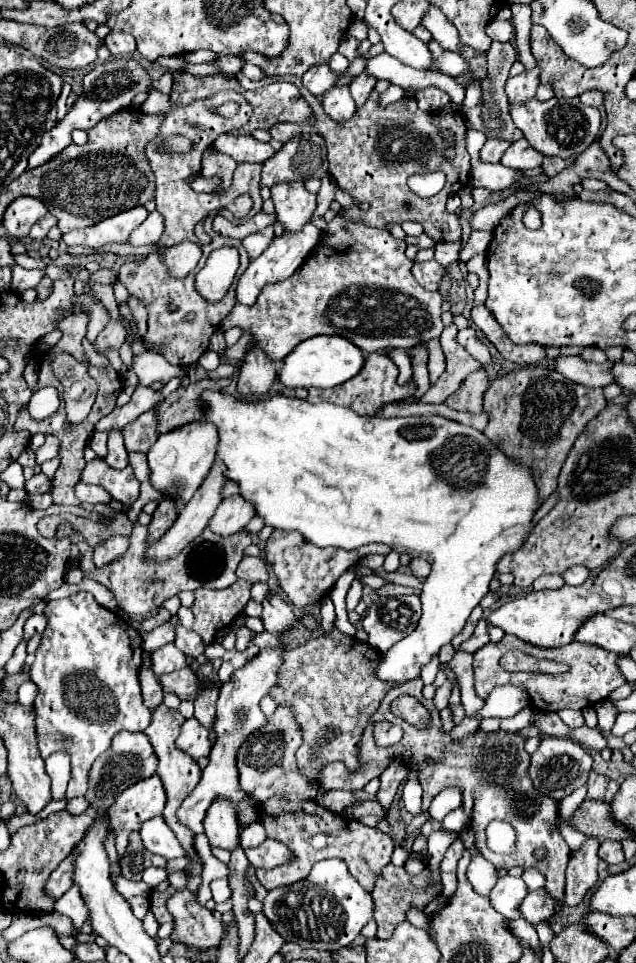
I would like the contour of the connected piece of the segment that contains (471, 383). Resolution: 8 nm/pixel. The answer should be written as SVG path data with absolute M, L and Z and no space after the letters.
M485 370L473 372L461 382L461 388L445 400L445 404L453 410L479 414L483 410L483 394L485 394L487 386L489 386L489 382L487 382Z

